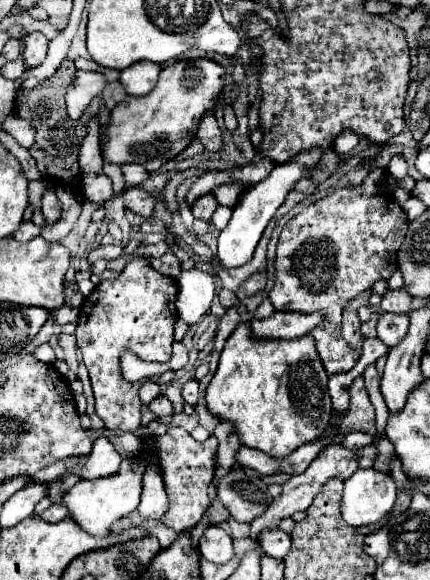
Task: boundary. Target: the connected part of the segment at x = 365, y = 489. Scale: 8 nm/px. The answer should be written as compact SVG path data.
M374 468L356 470L344 482L340 514L350 526L366 526L382 520L396 502L396 484L390 474Z

